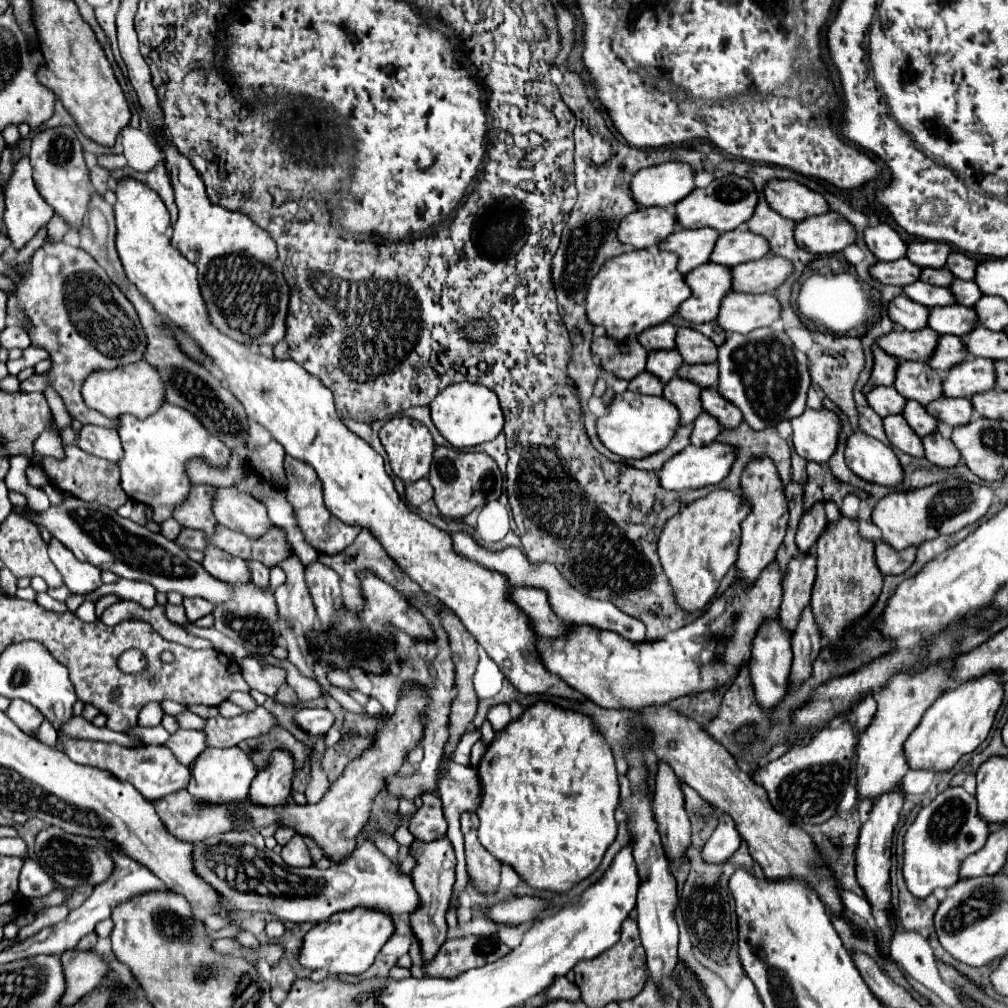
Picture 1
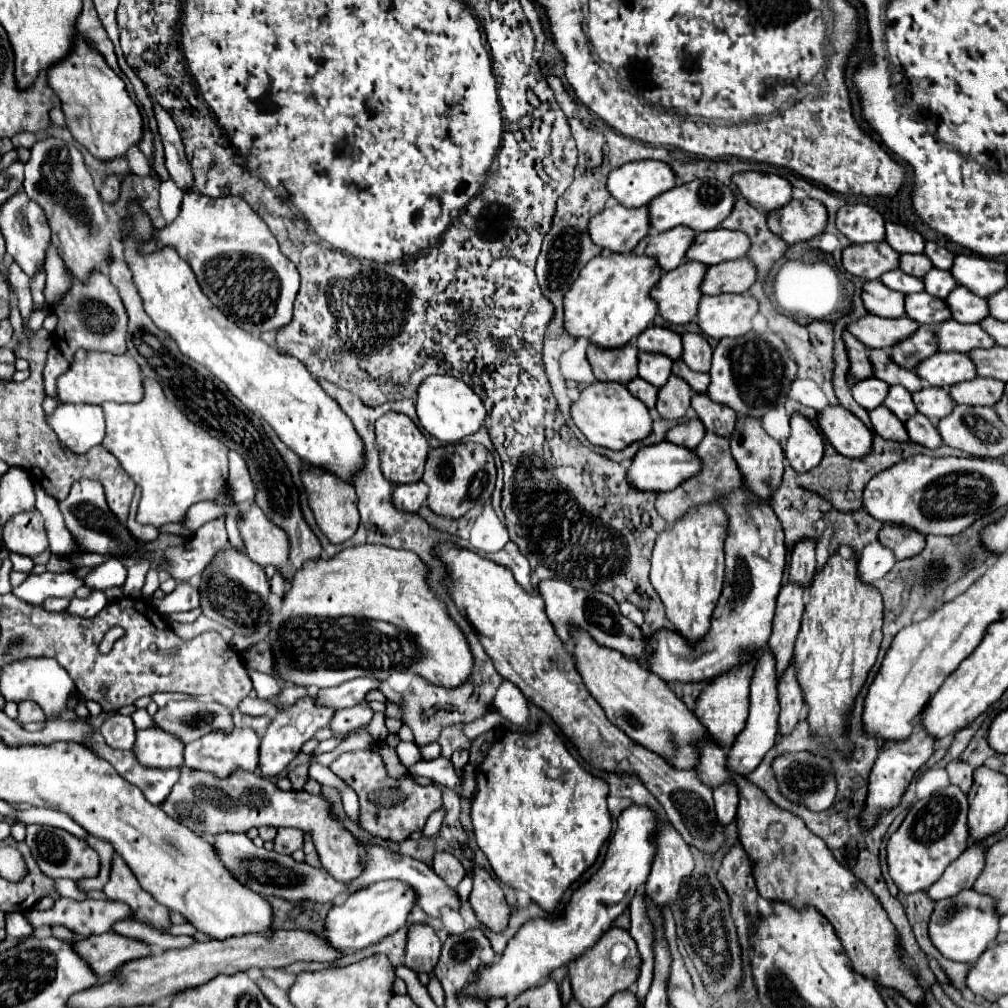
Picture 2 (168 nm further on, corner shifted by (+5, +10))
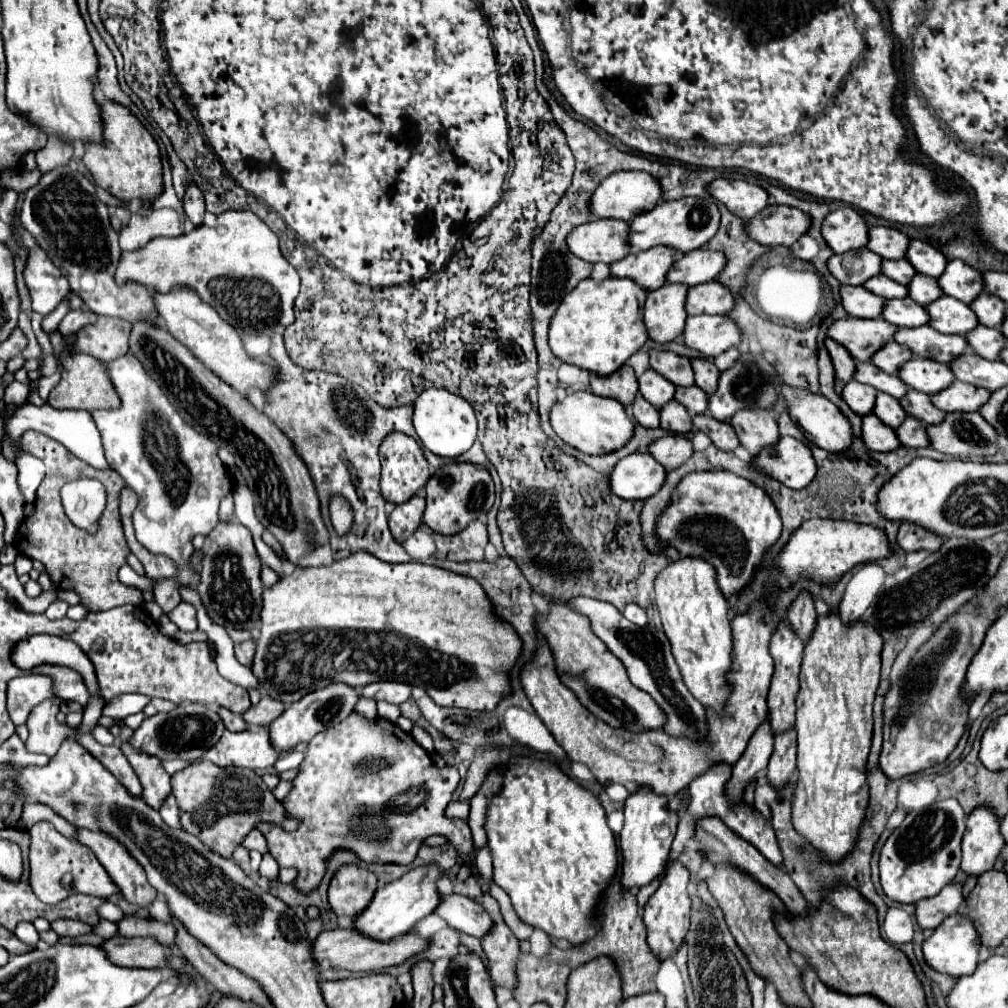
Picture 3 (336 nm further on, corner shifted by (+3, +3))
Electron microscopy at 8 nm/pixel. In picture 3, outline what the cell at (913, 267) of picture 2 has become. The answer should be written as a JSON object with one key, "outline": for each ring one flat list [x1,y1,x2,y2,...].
{"outline":[[883,259,883,275,887,275,893,281,899,281,901,285,907,285,915,275,915,269,907,259]]}

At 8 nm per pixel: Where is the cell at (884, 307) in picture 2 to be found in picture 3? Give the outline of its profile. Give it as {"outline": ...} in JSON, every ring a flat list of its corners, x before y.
{"outline":[[841,285,839,289,841,295,841,305,851,317,859,319,877,319,883,311,883,299,869,293,863,287,851,287,851,285]]}

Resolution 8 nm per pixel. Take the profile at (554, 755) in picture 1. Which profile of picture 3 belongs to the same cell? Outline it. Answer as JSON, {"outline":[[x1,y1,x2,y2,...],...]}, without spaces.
{"outline":[[511,757,505,767,501,793,489,805,485,823,489,847,493,849,493,879,511,897,517,915,531,927,545,931,555,939,567,939,573,947,593,939,601,927,597,921,597,903,609,889,617,873,617,847,607,827,605,811,597,797,565,777,549,761]]}

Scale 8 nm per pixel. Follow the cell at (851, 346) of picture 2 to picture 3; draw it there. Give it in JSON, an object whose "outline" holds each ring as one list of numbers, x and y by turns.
{"outline":[[825,339,825,347,829,351,829,357,831,357,831,363,833,363,833,369,835,369,835,393,841,393,843,385,855,373,853,357,847,353,847,349,843,349,843,345,835,343,833,339]]}

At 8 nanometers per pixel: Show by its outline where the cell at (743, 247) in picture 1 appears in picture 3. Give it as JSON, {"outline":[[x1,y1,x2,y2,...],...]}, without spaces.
{"outline":[[707,247,695,249,675,259,673,267,665,277,665,283,683,283,687,287,709,283,721,273,725,261,727,259,723,253,713,253]]}

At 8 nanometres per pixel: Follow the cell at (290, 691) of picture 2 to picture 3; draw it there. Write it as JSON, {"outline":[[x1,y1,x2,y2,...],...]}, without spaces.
{"outline":[[268,695,262,696,257,705,251,705,245,713,243,719,247,725,257,727,257,725,269,725,285,710,284,703,271,699]]}

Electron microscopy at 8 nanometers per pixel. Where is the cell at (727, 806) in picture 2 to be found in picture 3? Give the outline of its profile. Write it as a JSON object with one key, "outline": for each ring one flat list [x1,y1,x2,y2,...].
{"outline":[[765,721,757,733,751,737,745,753,741,755,741,759,733,765,733,775,727,783,727,795,735,801,739,797,743,797,743,789,745,785,767,767,769,757,773,753,773,733,769,723]]}

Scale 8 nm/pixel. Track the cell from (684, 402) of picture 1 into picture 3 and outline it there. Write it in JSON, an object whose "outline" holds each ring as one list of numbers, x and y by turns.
{"outline":[[671,401,661,409,661,429,677,435,687,435,693,431,691,415,681,403]]}

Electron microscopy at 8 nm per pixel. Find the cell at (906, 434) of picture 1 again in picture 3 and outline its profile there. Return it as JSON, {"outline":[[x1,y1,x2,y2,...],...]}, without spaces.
{"outline":[[873,413,865,415,861,421,863,421,861,439,863,439,863,443,867,443,867,449,891,451,891,449,897,449,901,445,895,431,891,427,883,425,881,421,877,421,877,417]]}

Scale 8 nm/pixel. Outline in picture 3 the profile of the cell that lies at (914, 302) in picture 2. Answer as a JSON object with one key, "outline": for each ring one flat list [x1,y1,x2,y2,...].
{"outline":[[909,297,887,299,883,305,881,319,885,319,891,325,897,325,897,327,919,327,919,325,927,325,927,321,929,321,923,305,917,305]]}

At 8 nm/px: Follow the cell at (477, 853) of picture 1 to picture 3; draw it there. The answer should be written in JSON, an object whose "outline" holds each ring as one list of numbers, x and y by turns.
{"outline":[[483,895,481,905,491,913,493,917,493,931,481,939,483,951,487,955,489,975,495,987,505,987,509,991,517,989,517,959,521,955,519,941,507,929,507,925,501,919,499,905,491,895]]}

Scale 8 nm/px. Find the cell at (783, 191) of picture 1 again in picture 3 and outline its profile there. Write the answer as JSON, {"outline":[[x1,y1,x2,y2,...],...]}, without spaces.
{"outline":[[715,179,707,183,705,191,741,219,751,219,765,209,769,197,759,185,737,179]]}

